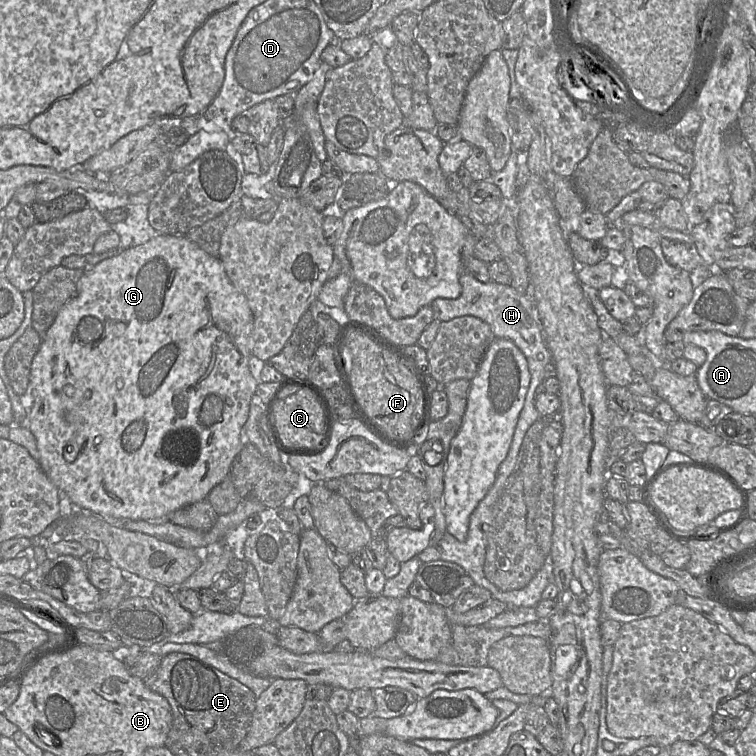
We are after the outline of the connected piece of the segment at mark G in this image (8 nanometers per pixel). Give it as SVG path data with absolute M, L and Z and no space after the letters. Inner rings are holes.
M158 234L144 244L130 247L120 254L104 259L94 266L84 269L84 274L77 284L76 294L60 309L53 324L42 338L39 350L35 354L31 369L29 391L33 396L33 406L26 421L26 427L36 438L37 448L40 453L39 464L49 479L58 487L63 498L70 500L75 507L89 509L101 516L128 518L132 520L146 520L150 523L164 524L168 515L190 504L207 499L209 492L221 483L230 471L231 465L242 448L240 440L241 430L249 415L250 405L258 382L253 378L250 368L250 334L253 328L253 316L245 297L234 287L228 278L219 257L213 257L202 250L197 244L186 238L185 235Z

